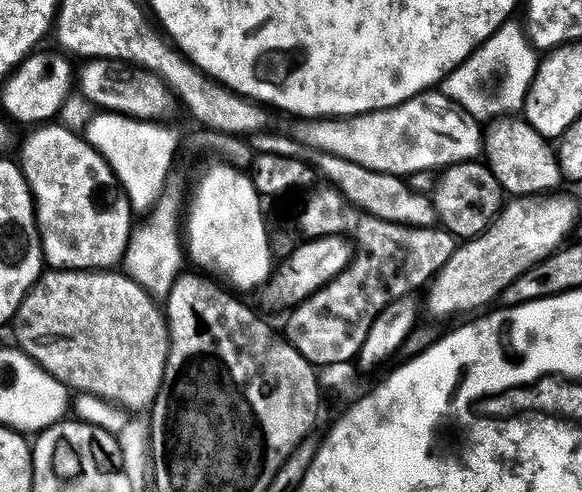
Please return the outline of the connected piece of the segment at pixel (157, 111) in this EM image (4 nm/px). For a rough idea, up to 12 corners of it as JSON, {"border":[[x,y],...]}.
{"border":[[89,59],[79,89],[98,110],[161,119],[169,86],[125,61]]}

